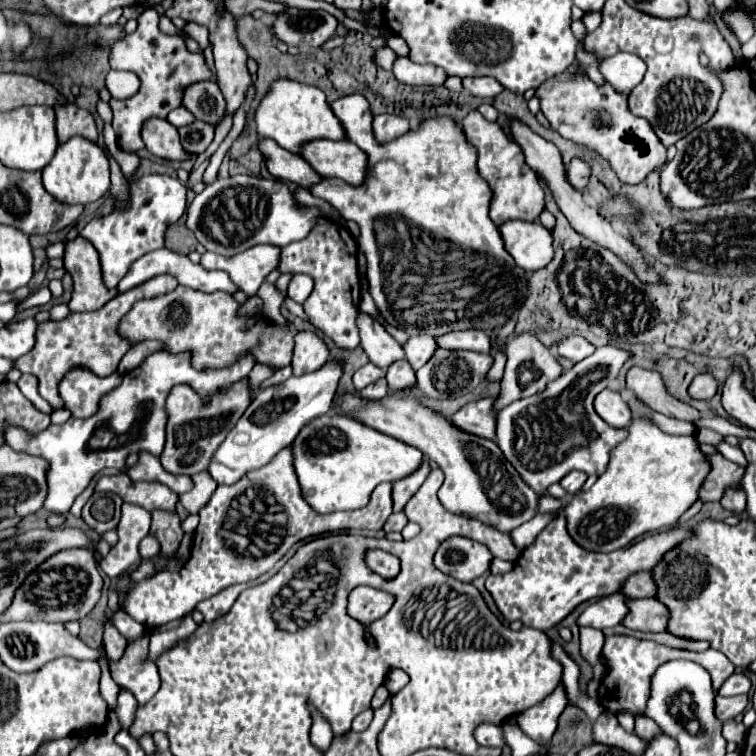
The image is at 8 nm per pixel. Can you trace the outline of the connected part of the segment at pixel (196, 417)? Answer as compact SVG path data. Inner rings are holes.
M240 380L234 384L228 392L220 392L212 398L212 404L204 406L200 396L190 388L190 386L176 386L172 388L168 400L166 400L166 410L168 410L168 428L166 428L166 446L160 456L160 464L166 472L172 474L184 474L184 476L194 476L196 472L206 470L214 450L220 446L224 436L236 426L240 416L250 404L250 390L248 390L248 380Z

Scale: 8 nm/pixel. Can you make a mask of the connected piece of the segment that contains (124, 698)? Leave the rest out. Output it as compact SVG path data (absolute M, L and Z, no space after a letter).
M120 690L118 694L118 706L116 706L116 714L120 718L122 728L130 728L132 720L134 720L134 712L136 712L136 698L128 692L128 690Z

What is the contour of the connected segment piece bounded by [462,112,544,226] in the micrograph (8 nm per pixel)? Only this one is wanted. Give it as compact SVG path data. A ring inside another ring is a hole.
M470 112L462 126L468 142L472 142L478 150L478 172L492 188L490 220L496 226L506 220L536 220L544 210L544 188L536 172L526 164L522 148L512 138L508 138L508 134L500 128L498 122L484 120L480 112Z

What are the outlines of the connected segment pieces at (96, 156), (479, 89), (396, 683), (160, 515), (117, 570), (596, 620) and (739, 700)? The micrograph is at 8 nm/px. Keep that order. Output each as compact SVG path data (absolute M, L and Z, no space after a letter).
M80 136L70 138L66 144L58 146L52 162L42 172L42 182L48 194L52 194L62 204L90 204L102 198L110 188L108 158L98 144L92 144Z
M476 76L476 78L464 78L464 88L478 96L478 98L494 98L498 96L504 86L498 82L498 80L492 80L488 76Z
M392 670L384 686L390 690L390 694L396 694L398 690L404 688L408 682L409 676L403 670Z
M152 512L150 534L160 540L164 554L174 554L184 536L178 514L176 512Z
M122 504L122 518L118 524L118 544L102 558L100 568L106 574L122 574L140 560L138 544L150 526L150 512L136 504Z
M620 592L600 598L594 604L590 604L576 620L578 626L592 626L592 628L608 628L608 626L616 626L622 622L622 618L628 614L626 608L626 596L622 596Z
M746 694L742 696L732 696L732 698L724 698L724 696L716 696L716 718L726 722L732 720L734 716L742 714L749 698Z

